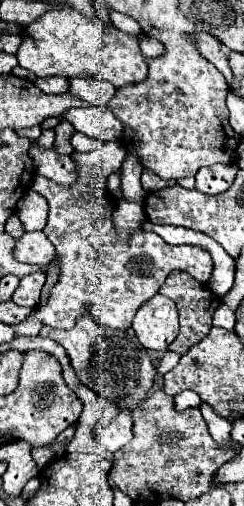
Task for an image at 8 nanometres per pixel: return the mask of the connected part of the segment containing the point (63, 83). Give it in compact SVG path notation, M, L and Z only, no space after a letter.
M65 77L37 79L35 85L45 93L65 93L65 91L69 91L69 79L65 79Z

